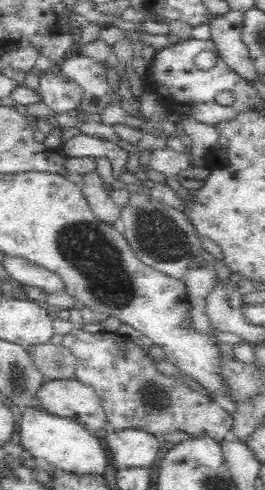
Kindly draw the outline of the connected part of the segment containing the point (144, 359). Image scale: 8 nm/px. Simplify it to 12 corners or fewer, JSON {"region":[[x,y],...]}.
{"region":[[74,328],[61,344],[109,430],[220,442],[233,416],[156,369],[133,339]]}

